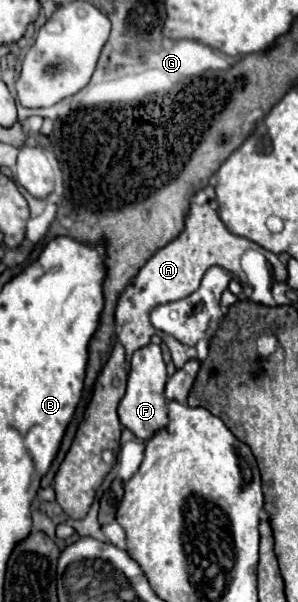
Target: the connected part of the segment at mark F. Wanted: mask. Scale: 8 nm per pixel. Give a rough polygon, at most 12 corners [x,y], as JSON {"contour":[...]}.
{"contour":[[158,345],[132,355],[120,423],[142,441],[168,425]]}

